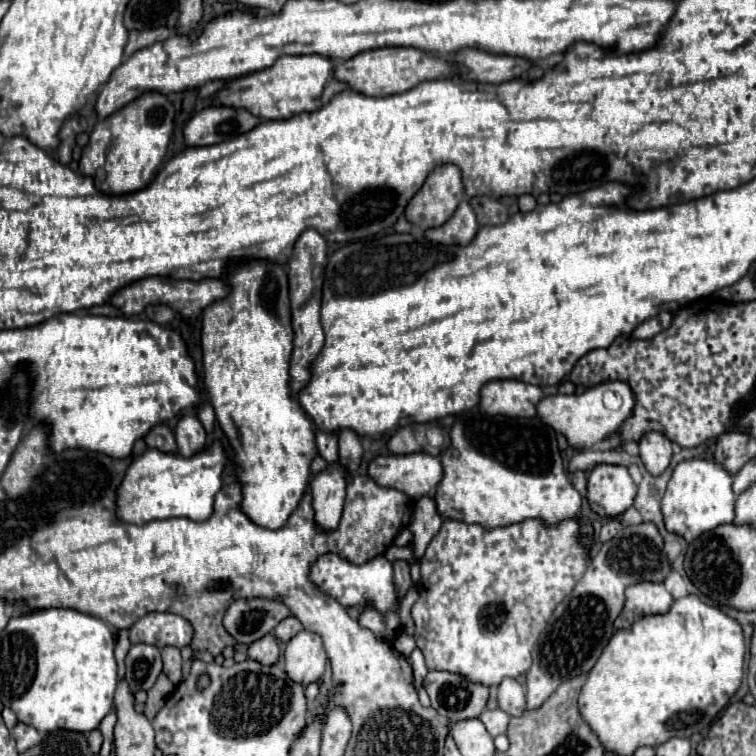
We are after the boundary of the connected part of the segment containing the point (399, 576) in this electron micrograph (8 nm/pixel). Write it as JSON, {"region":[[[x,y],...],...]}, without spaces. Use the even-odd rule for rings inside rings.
{"region":[[[404,560],[394,562],[394,582],[398,586],[398,596],[404,596],[412,586],[412,580],[408,580],[408,564]]]}

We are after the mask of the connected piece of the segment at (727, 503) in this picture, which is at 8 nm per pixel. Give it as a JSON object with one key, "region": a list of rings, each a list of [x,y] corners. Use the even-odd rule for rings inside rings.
{"region":[[[692,458],[676,466],[666,494],[662,498],[662,516],[668,532],[682,536],[686,542],[696,540],[702,532],[714,530],[716,526],[728,524],[734,520],[734,492],[732,476],[712,460]]]}

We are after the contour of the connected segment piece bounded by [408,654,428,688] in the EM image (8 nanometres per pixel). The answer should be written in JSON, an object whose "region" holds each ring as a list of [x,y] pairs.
{"region":[[[410,654],[410,656],[408,656],[408,662],[410,662],[412,670],[414,670],[414,686],[420,688],[420,686],[422,686],[422,680],[424,680],[424,676],[426,676],[426,672],[428,672],[426,662],[424,662],[424,656],[422,656],[422,654],[420,654],[420,656]]]}

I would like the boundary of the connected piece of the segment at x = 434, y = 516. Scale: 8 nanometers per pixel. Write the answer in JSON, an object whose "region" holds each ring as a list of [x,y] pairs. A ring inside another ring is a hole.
{"region":[[[424,496],[416,502],[416,508],[414,508],[414,518],[410,522],[410,530],[414,534],[414,556],[416,556],[416,562],[412,564],[410,572],[412,572],[412,580],[414,584],[418,584],[418,578],[420,578],[420,568],[418,568],[418,562],[420,558],[424,556],[424,550],[426,546],[430,544],[430,540],[436,536],[438,528],[442,526],[444,518],[438,514],[436,510],[436,504],[430,496]]]}

